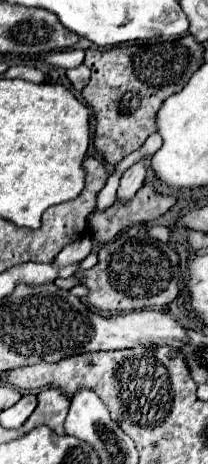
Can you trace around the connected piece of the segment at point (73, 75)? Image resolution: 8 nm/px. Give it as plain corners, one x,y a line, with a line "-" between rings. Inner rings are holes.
80,65
80,67
76,67
76,69
68,69
68,71
66,71
66,77
68,77
70,83
74,85
74,89
82,91
84,85
88,83
88,79
90,79
90,69
88,69
86,65

